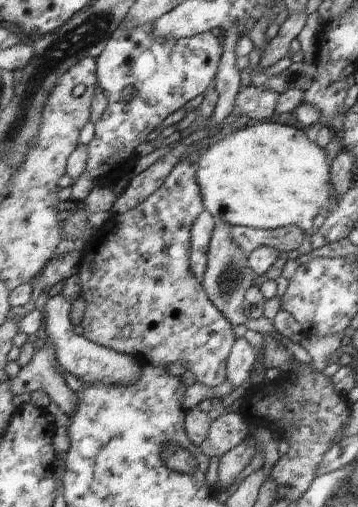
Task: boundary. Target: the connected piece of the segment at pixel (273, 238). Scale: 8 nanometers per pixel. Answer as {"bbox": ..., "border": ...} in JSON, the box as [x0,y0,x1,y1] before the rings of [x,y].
{"bbox":[228,225,304,257],"border":[[[288,225],[274,231],[258,231],[250,227],[228,227],[228,231],[244,257],[248,257],[256,247],[272,247],[278,253],[298,251],[304,239],[304,233],[296,225]]]}

